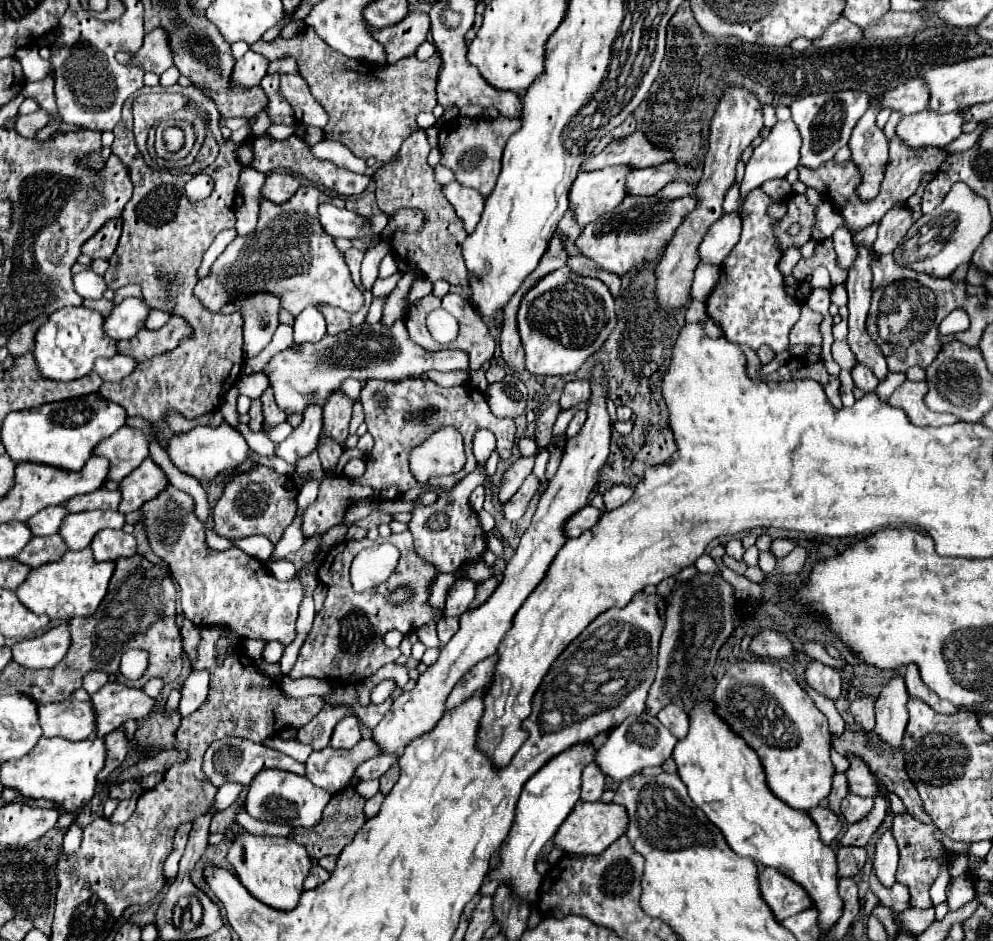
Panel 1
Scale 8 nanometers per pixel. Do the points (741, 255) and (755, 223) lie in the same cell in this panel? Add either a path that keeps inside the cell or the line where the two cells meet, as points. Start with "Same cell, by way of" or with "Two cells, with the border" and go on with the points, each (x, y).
Same cell, by way of (755, 242)

